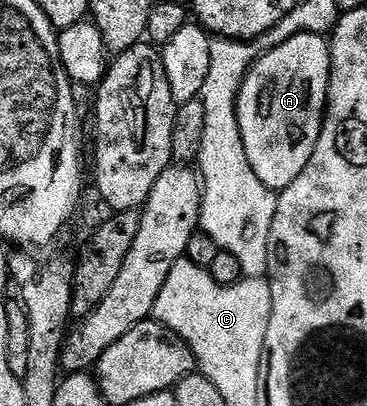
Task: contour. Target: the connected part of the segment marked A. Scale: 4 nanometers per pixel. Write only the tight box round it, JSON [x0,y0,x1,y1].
[237,33,332,190]

